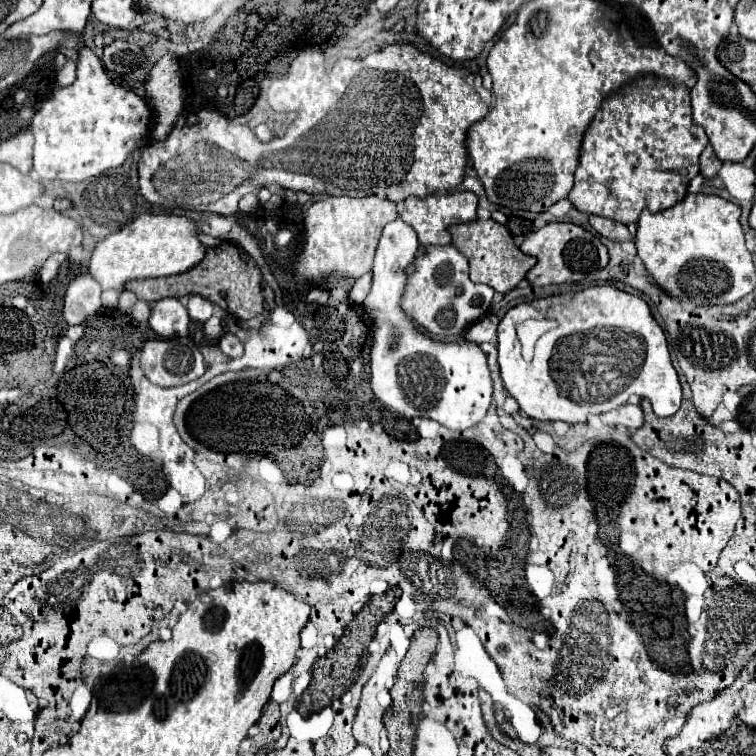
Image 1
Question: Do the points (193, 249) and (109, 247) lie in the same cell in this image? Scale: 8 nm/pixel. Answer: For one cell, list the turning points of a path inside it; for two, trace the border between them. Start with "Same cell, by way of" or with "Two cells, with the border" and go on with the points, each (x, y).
Same cell, by way of (134, 244)

